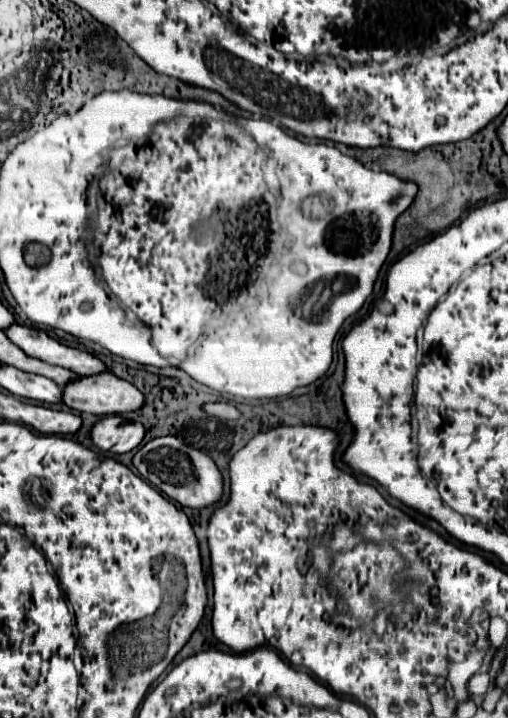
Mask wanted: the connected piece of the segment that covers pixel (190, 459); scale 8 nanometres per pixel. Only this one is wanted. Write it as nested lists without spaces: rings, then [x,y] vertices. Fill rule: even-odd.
[[[156,437],[144,443],[132,457],[132,465],[138,469],[140,477],[162,491],[172,501],[182,507],[206,507],[220,499],[222,495],[222,475],[216,463],[202,451],[184,445],[176,437]]]

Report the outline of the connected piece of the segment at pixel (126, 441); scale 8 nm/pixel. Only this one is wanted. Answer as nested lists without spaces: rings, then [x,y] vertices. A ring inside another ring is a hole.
[[[110,415],[110,417],[102,417],[98,423],[94,423],[94,427],[90,431],[90,439],[102,451],[128,453],[142,443],[144,427],[142,427],[142,423],[126,421],[120,415]]]

